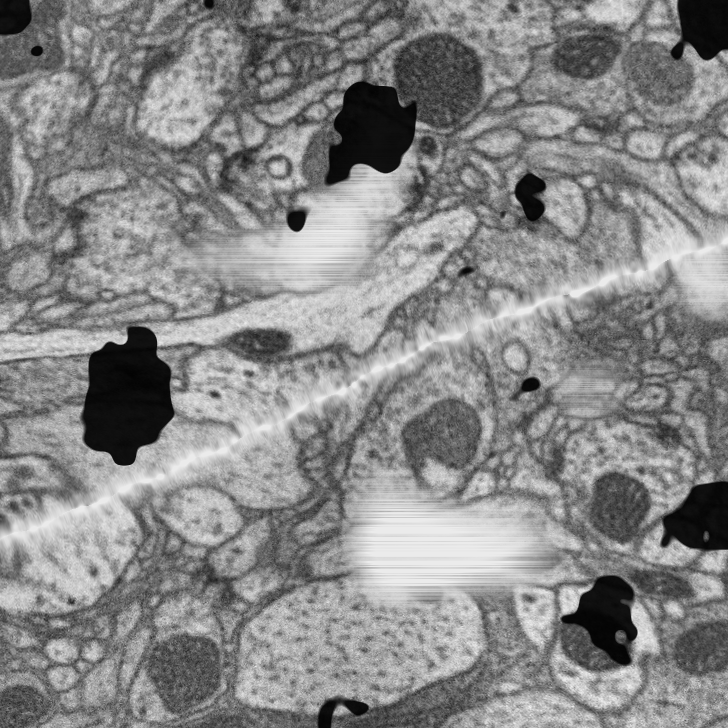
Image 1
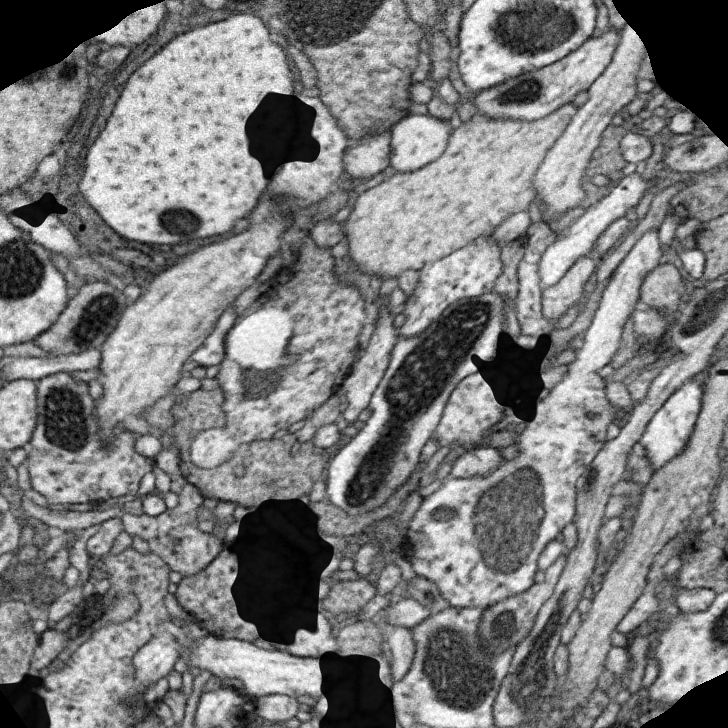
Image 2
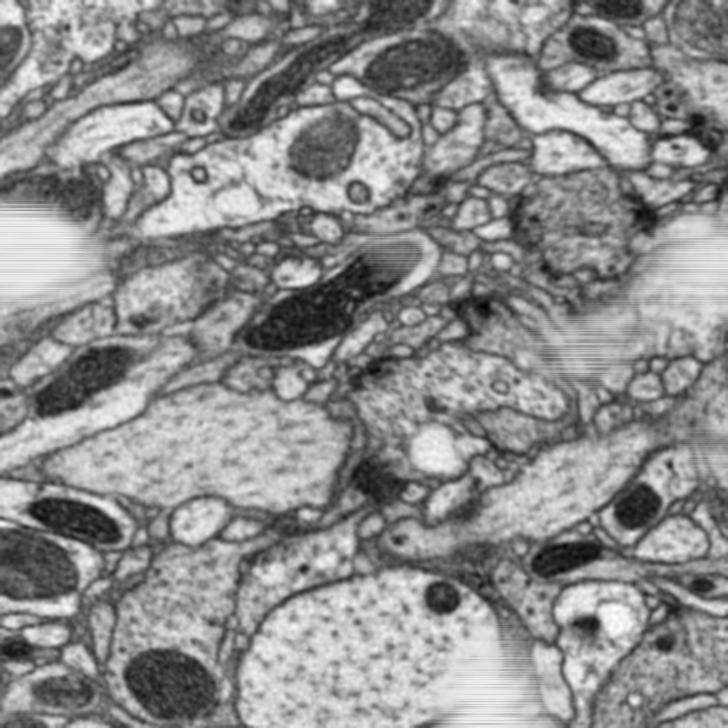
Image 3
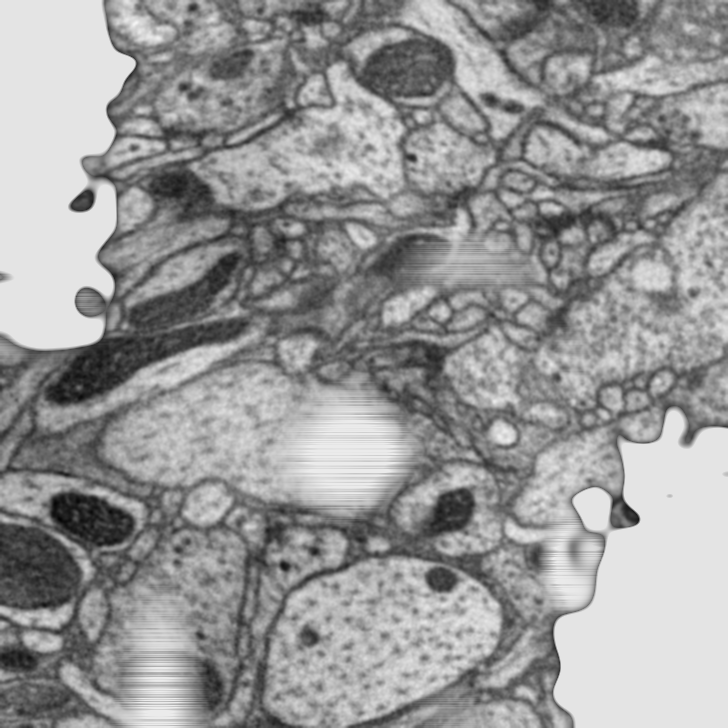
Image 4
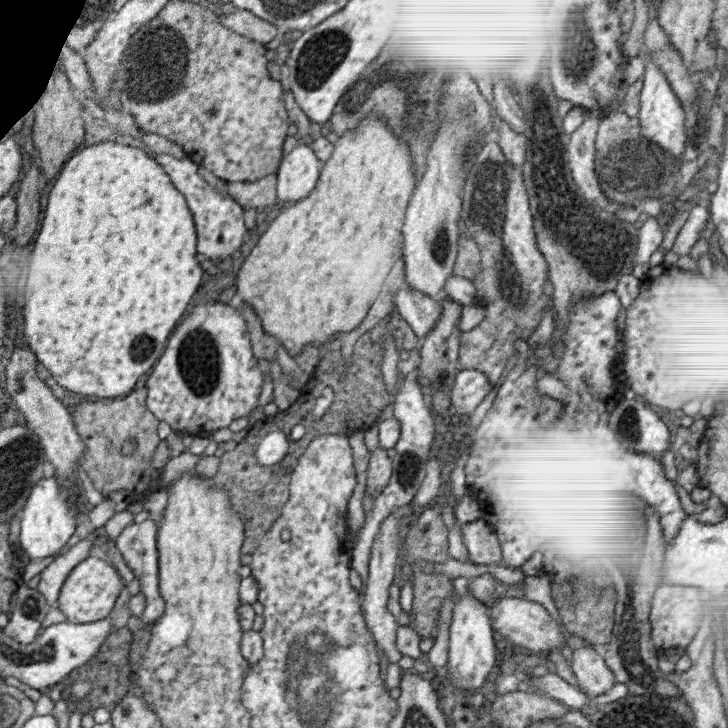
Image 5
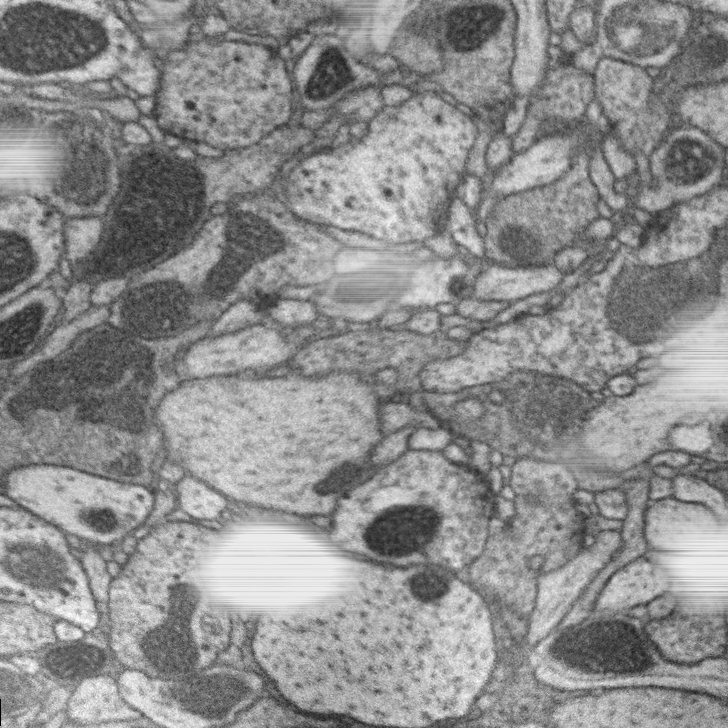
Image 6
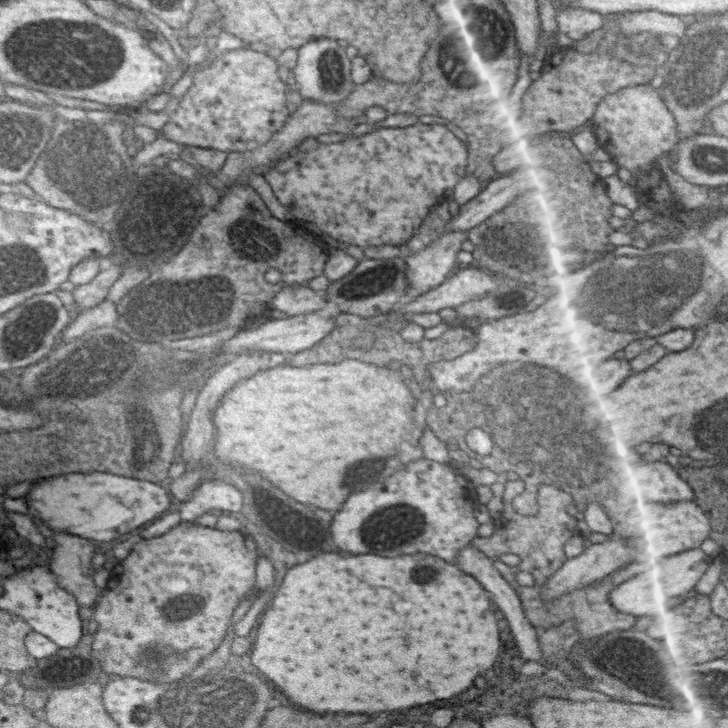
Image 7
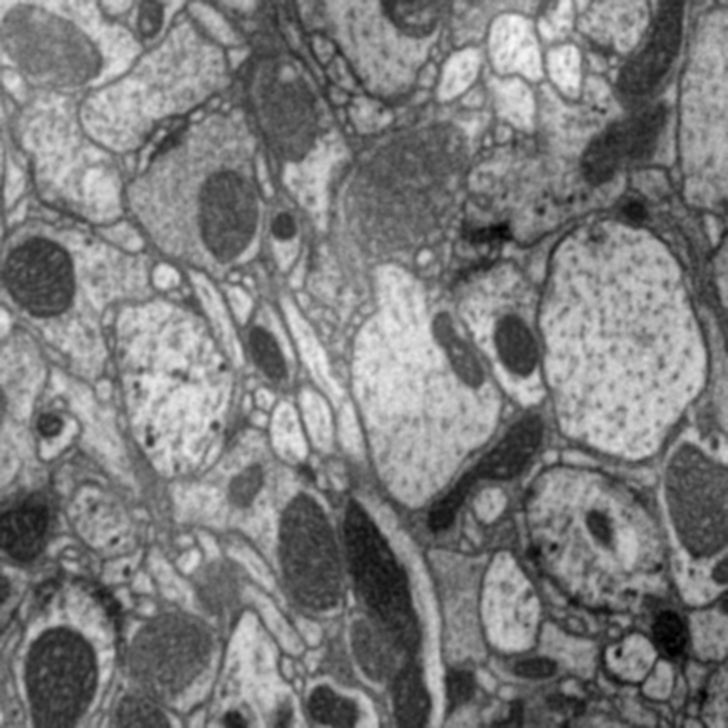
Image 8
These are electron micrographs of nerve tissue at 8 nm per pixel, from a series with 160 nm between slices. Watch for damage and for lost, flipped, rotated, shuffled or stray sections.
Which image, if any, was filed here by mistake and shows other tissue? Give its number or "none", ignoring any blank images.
none

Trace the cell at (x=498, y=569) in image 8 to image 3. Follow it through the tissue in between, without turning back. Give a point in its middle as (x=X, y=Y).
(x=54, y=509)

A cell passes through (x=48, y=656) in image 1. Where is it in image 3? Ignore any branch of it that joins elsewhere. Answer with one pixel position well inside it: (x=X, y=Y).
(x=43, y=635)

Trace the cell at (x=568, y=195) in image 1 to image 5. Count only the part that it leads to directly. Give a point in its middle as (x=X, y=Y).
(x=526, y=624)

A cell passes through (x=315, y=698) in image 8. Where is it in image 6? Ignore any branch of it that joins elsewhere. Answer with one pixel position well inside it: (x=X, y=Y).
(x=13, y=333)

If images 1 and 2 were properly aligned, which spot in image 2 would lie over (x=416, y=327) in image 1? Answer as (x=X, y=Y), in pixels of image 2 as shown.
(x=325, y=432)

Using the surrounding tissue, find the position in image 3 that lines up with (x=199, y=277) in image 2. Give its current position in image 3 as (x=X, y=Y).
(x=461, y=548)

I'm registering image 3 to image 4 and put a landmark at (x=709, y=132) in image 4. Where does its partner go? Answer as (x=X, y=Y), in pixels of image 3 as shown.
(x=725, y=124)

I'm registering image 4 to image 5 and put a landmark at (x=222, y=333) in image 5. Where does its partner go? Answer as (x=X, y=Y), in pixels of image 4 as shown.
(x=396, y=508)

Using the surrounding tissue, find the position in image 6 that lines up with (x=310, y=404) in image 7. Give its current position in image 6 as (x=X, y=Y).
(x=290, y=410)

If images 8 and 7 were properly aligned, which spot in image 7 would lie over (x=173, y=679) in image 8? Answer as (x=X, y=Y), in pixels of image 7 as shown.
(x=64, y=162)

